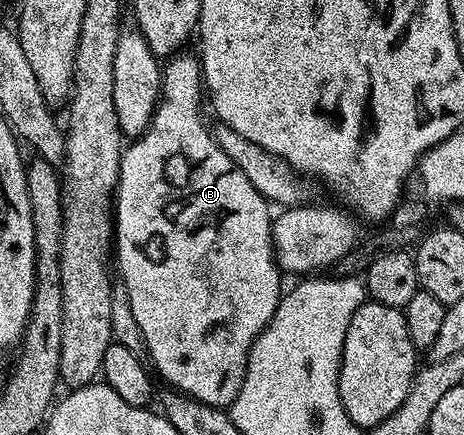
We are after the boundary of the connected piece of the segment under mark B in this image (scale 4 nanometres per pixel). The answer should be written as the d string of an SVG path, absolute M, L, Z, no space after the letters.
M179 52L162 66L162 97L158 104L158 111L150 121L150 126L142 137L135 138L122 151L120 176L116 197L112 203L114 220L114 240L116 247L116 270L120 273L120 281L125 284L128 300L132 304L132 316L136 316L136 324L140 324L140 332L144 336L144 344L150 353L153 369L158 369L157 377L166 381L165 385L180 394L187 394L197 402L209 406L228 408L236 400L240 388L244 384L244 376L248 368L248 356L255 340L264 332L264 328L272 320L276 308L280 304L284 293L282 286L283 271L278 269L278 262L274 258L274 231L272 229L271 203L248 181L248 176L240 172L228 158L224 148L218 145L211 127L206 127L202 119L202 94L204 98L204 79L202 77L202 63L187 52Z

